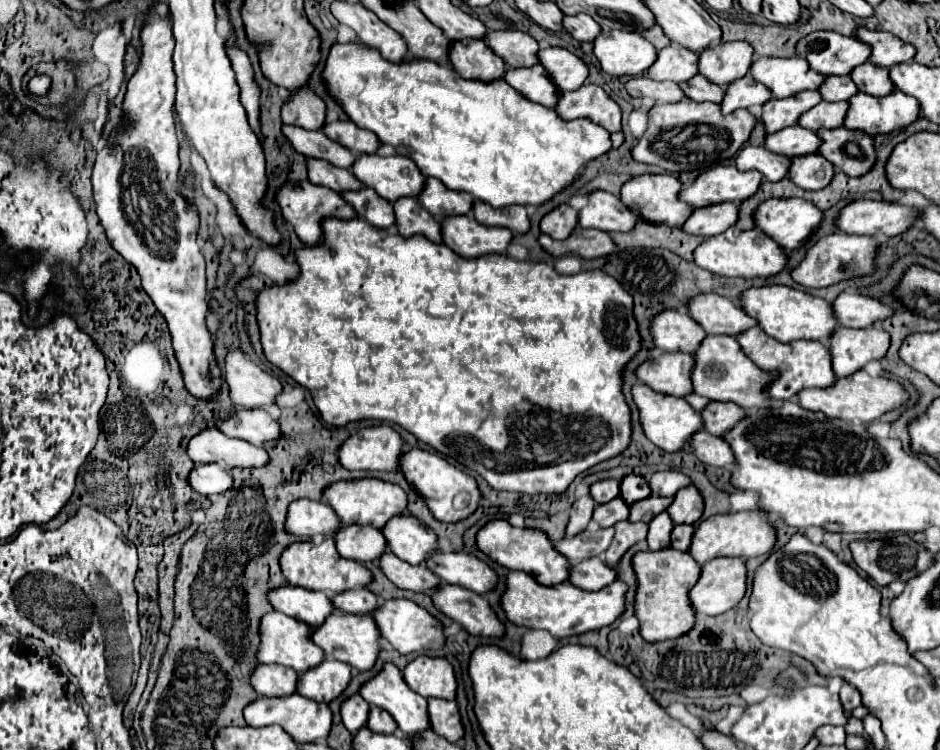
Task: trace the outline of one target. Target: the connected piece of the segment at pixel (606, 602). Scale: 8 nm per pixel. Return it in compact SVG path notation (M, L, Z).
M510 572L508 590L502 598L502 608L508 620L518 626L542 628L556 638L566 638L566 636L610 626L618 616L622 616L626 608L626 592L628 586L622 580L616 580L614 584L598 592L586 592L572 586L570 582L562 582L556 586L542 586L526 572Z

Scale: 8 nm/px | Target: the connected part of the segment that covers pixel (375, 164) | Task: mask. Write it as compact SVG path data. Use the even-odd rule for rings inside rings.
M360 154L352 166L352 174L388 202L418 196L426 182L418 166L406 156L384 158L378 154Z

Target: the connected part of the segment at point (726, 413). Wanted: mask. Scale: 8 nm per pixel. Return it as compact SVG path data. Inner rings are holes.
M712 402L702 412L704 428L714 436L722 436L724 432L730 432L730 428L734 428L734 424L738 424L742 416L748 416L748 412L732 402Z

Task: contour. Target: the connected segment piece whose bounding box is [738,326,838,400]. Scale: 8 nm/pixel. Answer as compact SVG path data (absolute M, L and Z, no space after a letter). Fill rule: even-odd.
M750 328L746 330L740 338L738 338L742 350L746 352L746 356L750 356L750 360L754 364L758 364L760 370L780 370L780 378L774 380L774 384L768 388L770 396L774 400L790 400L792 396L796 396L800 390L804 388L826 388L836 384L836 376L830 364L830 348L822 342L812 342L812 340L796 340L790 344L782 344L774 338L770 338L766 332L762 332L762 328Z

